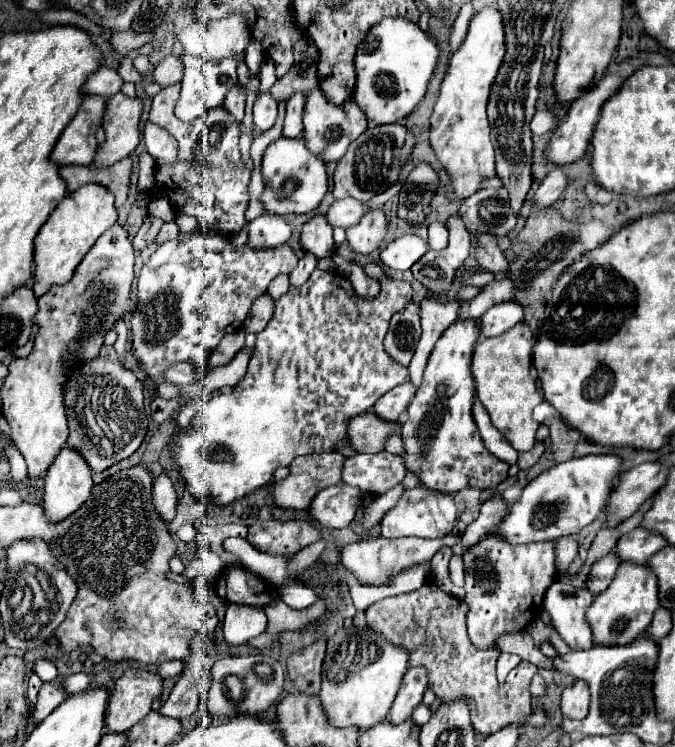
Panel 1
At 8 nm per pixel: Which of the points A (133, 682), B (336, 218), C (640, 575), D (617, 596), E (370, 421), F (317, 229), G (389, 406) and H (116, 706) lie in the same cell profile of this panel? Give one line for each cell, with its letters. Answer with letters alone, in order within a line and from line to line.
A H
B
C D
E
F
G

